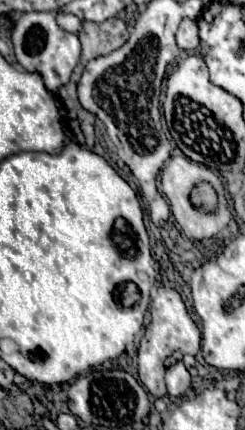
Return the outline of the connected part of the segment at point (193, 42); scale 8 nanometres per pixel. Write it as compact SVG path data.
M184 19L184 21L180 23L180 27L178 27L176 41L178 41L178 47L184 49L184 51L194 51L194 49L198 49L200 37L198 37L198 25L196 25L196 21Z

